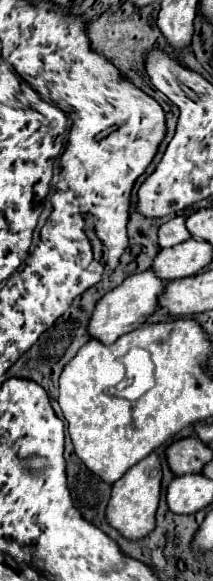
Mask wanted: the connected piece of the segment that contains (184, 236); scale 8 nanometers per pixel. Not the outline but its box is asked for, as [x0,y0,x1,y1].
[158,216,190,248]

